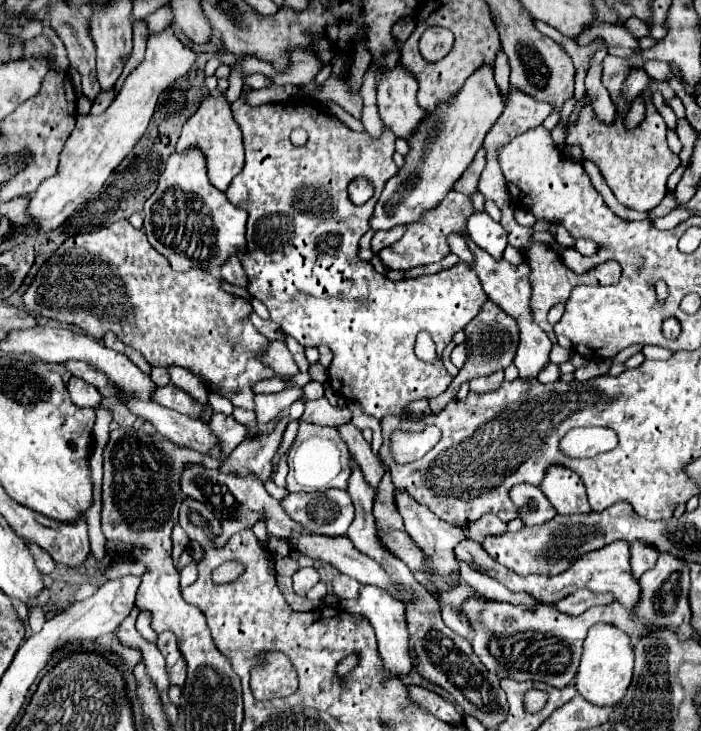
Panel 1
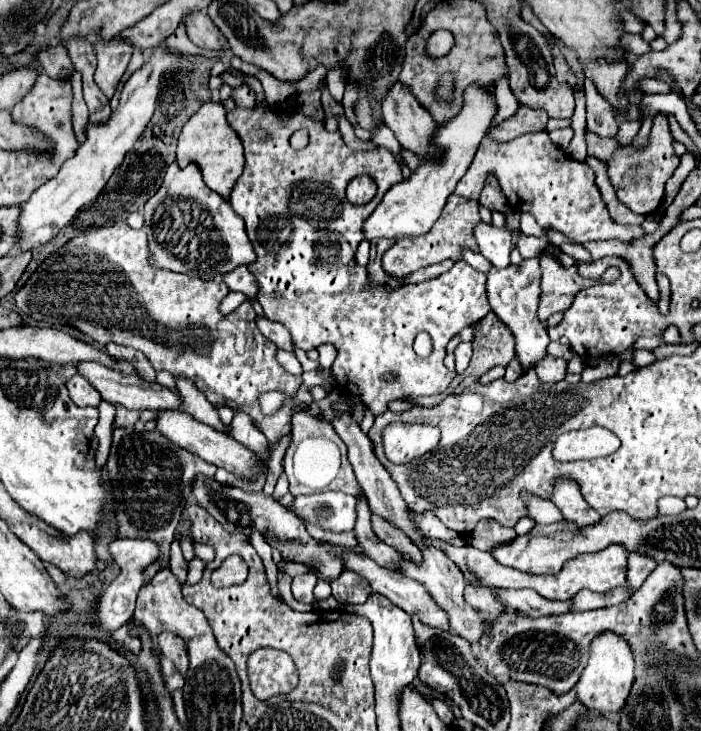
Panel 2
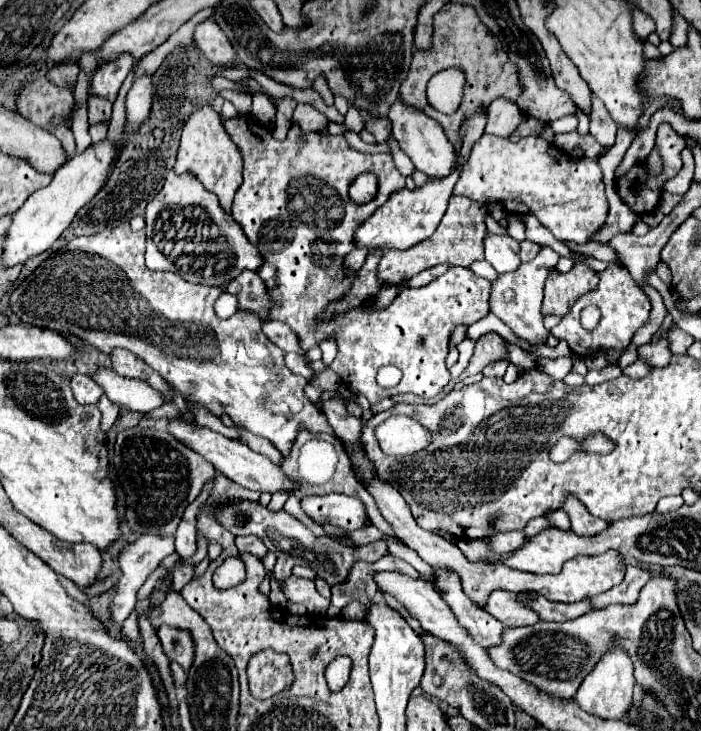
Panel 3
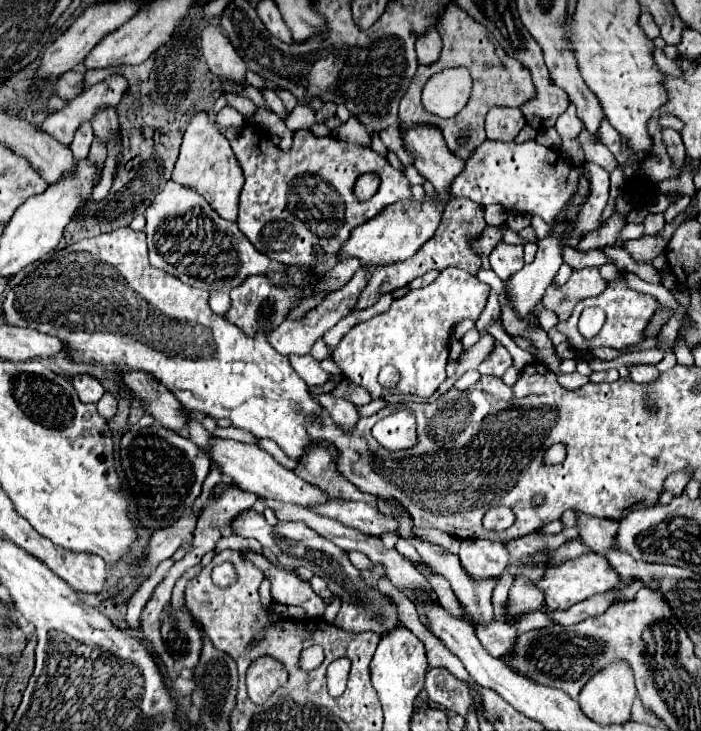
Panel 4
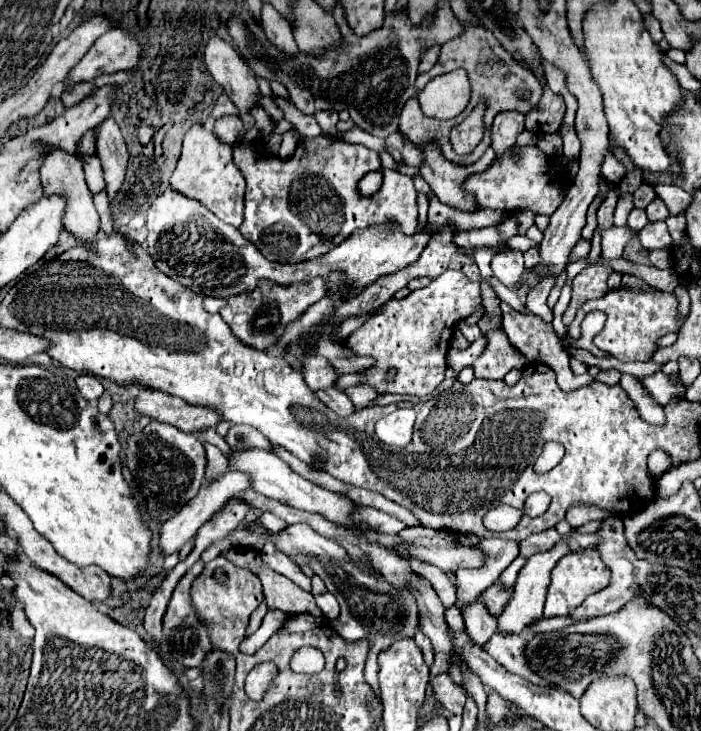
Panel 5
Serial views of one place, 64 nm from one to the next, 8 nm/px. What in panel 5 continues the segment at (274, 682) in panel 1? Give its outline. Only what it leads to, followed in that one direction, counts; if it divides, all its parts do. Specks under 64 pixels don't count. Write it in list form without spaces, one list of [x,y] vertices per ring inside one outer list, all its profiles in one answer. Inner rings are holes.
[[[262,662],[258,666],[254,666],[246,678],[246,694],[260,702],[268,690],[268,686],[272,684],[272,680],[276,678],[276,664],[272,662]]]

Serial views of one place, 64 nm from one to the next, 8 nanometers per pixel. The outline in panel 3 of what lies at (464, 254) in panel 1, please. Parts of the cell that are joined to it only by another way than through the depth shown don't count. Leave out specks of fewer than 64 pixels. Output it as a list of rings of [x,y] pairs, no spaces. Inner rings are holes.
[[[484,260],[472,262],[470,268],[476,272],[476,276],[482,276],[482,278],[486,278],[486,280],[494,280],[494,278],[496,278],[496,270],[492,268],[492,264],[488,264],[488,262],[484,262]]]

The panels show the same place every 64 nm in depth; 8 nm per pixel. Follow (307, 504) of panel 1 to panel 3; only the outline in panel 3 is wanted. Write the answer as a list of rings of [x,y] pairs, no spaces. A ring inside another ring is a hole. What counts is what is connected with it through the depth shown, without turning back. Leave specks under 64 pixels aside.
[[[324,494],[308,496],[300,500],[302,510],[318,524],[330,524],[338,530],[352,532],[362,526],[366,508],[358,498],[344,494]]]

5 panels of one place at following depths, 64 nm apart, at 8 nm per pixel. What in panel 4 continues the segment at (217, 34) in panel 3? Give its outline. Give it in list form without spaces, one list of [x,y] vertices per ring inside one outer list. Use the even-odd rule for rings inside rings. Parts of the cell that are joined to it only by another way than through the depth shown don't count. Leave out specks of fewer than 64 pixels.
[[[206,26],[202,30],[202,54],[210,66],[210,70],[220,76],[220,78],[228,78],[234,82],[244,82],[244,60],[236,54],[234,46],[230,44],[230,40],[222,34],[220,28],[216,26]]]

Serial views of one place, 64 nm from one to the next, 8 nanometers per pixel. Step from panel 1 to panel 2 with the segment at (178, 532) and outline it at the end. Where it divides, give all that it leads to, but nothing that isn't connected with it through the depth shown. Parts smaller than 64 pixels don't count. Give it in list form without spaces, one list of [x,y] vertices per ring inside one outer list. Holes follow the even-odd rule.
[[[176,534],[176,538],[174,538],[174,542],[172,542],[172,558],[170,558],[170,568],[172,568],[172,572],[176,574],[176,578],[184,584],[184,580],[186,580],[186,570],[188,570],[188,564],[186,564],[186,560],[182,558],[182,550],[180,550],[180,536]]]

